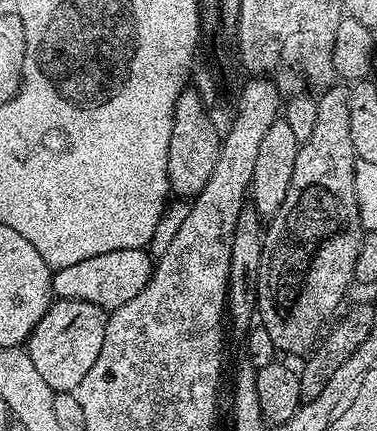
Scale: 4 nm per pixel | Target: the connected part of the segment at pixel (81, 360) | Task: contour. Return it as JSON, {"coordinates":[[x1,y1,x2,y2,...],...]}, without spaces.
{"coordinates":[[54,299,43,314,43,318,39,318,39,322,28,338,27,351,35,370,39,370,43,382,47,382,47,386,51,386,54,392,76,392,79,382,83,382,87,370,91,370,91,365,95,363,95,358,99,358,99,350,103,350,106,319,106,309,95,306,91,302,58,299]]}

